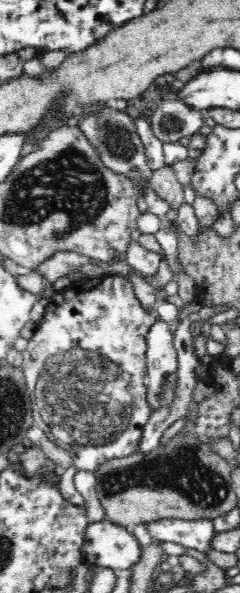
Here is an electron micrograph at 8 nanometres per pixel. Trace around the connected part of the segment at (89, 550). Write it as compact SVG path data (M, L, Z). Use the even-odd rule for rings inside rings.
M106 520L88 525L82 554L90 564L110 568L118 573L131 569L140 561L143 547L124 526Z

